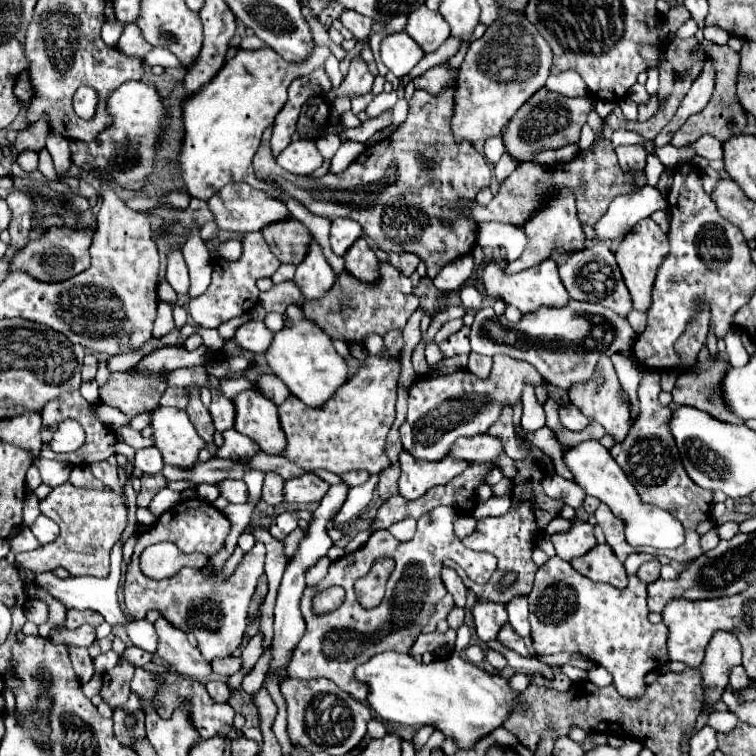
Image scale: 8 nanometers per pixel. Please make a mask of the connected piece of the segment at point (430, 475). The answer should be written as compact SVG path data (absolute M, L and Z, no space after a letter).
M402 452L400 454L400 494L404 500L416 500L424 496L430 488L450 482L454 476L462 474L468 468L468 462L454 460L454 458L442 458L440 462L424 462L416 460L412 454Z

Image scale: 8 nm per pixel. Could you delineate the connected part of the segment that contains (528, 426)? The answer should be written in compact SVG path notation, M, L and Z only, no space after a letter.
M532 384L524 388L524 392L522 392L522 404L524 404L524 414L522 414L522 420L520 420L522 428L524 428L526 432L542 428L542 426L546 424L544 408L542 408L542 404L536 400Z

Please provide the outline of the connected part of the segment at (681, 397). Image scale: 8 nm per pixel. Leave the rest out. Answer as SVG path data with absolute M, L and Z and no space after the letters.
M710 354L710 358L706 362L700 362L696 372L686 372L686 374L678 376L676 386L672 390L674 402L678 406L692 406L702 412L708 412L710 416L716 416L716 420L722 420L722 422L744 424L744 420L740 416L734 416L734 412L730 412L730 408L726 408L726 404L722 404L722 376L726 376L726 372L728 372L726 356L724 354Z

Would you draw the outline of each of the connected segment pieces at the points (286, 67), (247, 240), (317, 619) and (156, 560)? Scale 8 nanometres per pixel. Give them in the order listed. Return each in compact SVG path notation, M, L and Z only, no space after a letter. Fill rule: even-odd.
M262 46L260 50L238 50L236 56L220 68L212 82L208 82L200 92L182 102L186 138L176 164L180 168L182 182L192 198L208 200L228 182L246 182L252 188L266 192L266 196L284 202L292 216L298 218L312 232L314 240L318 240L322 252L326 254L328 264L332 264L330 268L336 276L340 276L344 272L344 258L336 256L330 248L330 220L310 214L298 200L284 194L274 184L258 180L253 166L253 156L260 146L262 132L274 122L276 114L286 104L286 92L290 82L294 78L300 78L302 74L312 72L312 68L316 66L324 66L328 56L328 48L316 46L310 60L288 64L268 46Z
M260 232L246 234L242 240L242 246L244 246L244 252L242 252L240 260L236 260L236 262L214 260L212 284L208 286L208 290L202 296L190 300L190 314L200 328L218 328L222 322L242 316L244 312L250 312L258 304L260 290L256 288L256 282L260 278L270 278L278 270L280 262L274 258L274 254L270 252L270 248Z
M438 506L430 510L428 514L418 518L418 530L410 542L400 542L390 532L378 530L372 534L366 546L332 562L326 578L322 578L314 588L306 586L300 600L300 612L306 622L306 632L288 664L290 678L302 678L302 680L328 678L336 682L344 692L354 696L358 702L366 704L366 686L354 680L354 668L370 660L370 656L376 656L378 652L386 650L402 654L410 652L422 626L430 620L436 604L446 594L446 588L442 586L440 580L442 560L448 558L457 561L468 577L478 584L486 584L496 570L494 556L490 556L488 552L470 550L462 544L462 540L454 534L452 528L454 518L456 510L450 506ZM378 558L392 558L394 570L388 578L384 600L376 608L368 610L360 606L354 592L354 582L366 576ZM328 586L342 586L346 590L346 600L338 610L316 616L312 612L312 598L316 592L326 590Z
M154 544L148 546L140 556L140 568L148 578L162 580L174 576L182 567L202 570L208 564L208 556L202 553L182 554L174 544ZM160 546L170 546L168 552L162 552Z

